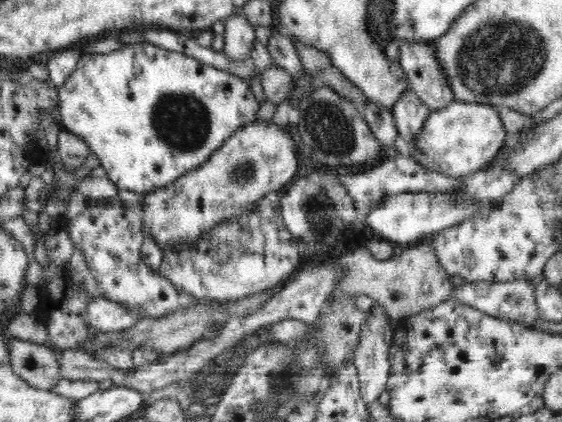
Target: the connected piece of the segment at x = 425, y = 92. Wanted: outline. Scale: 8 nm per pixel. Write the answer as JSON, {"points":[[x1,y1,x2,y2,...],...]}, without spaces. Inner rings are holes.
{"points":[[397,40,399,45,399,56,396,63,403,69,408,85,411,90,417,93,419,99,431,109,439,110,445,105,455,100,451,85,443,73,443,67,439,65,439,60,434,50,434,42,408,42,407,40]]}

